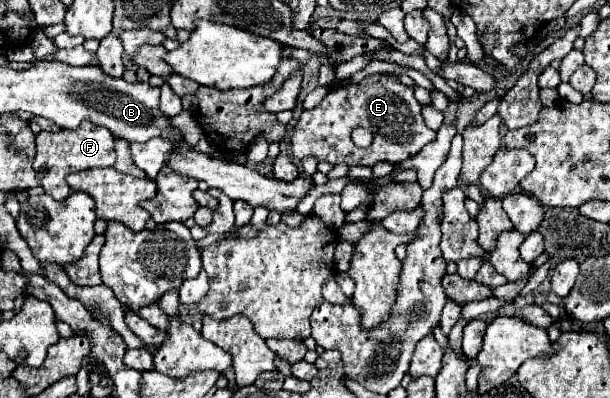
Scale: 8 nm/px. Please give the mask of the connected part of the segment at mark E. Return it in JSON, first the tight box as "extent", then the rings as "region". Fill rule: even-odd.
{"extent":[291,76,437,166],"region":[[[371,76],[357,86],[331,88],[319,106],[305,110],[291,136],[291,152],[297,160],[315,158],[325,160],[331,166],[375,166],[377,162],[399,164],[415,158],[425,144],[433,142],[437,132],[427,128],[421,116],[421,104],[413,96],[413,88],[401,84],[389,76]],[[353,128],[367,128],[373,134],[369,148],[355,148],[351,140]]]}

